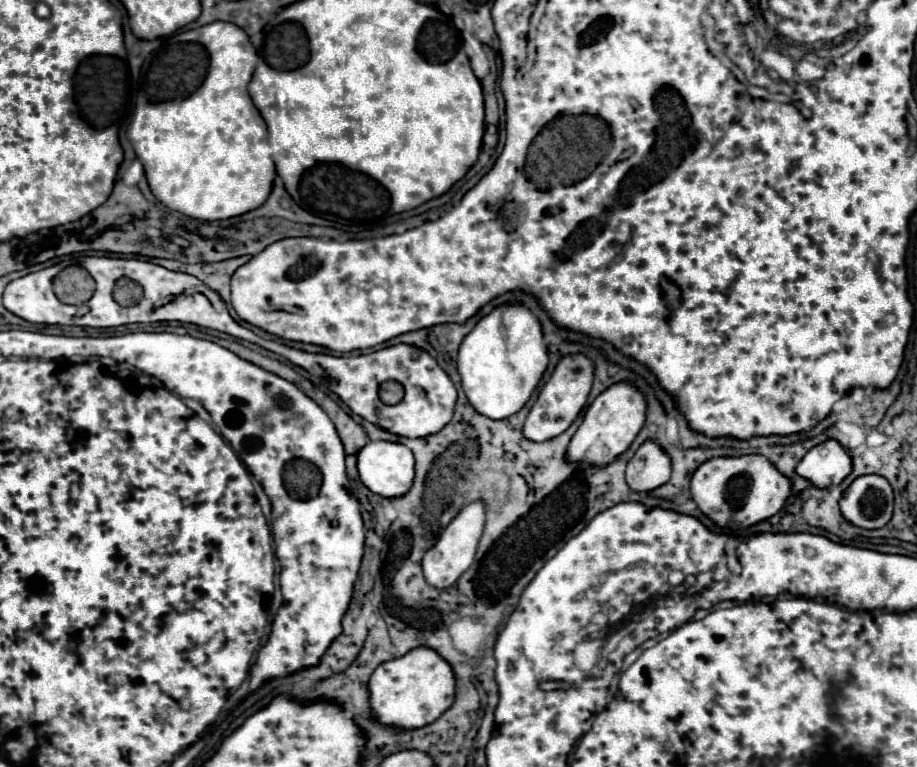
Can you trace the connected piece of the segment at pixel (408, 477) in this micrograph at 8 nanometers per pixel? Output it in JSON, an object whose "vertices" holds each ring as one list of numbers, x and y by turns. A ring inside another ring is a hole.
{"vertices":[[371,441,357,455,357,469,359,469,359,477,361,477,363,485,369,487,373,493,377,493,381,497,401,497,401,495,405,495,413,485,413,477,415,477,413,467,415,467,413,451,409,451,409,447,405,447,401,443]]}

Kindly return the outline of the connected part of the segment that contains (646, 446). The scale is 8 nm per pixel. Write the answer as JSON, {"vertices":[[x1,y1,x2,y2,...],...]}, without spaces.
{"vertices":[[647,439,627,463,627,483,633,491,653,491,671,479,671,459,667,451]]}

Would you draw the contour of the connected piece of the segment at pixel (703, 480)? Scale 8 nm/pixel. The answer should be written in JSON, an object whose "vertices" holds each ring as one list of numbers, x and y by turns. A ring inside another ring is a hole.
{"vertices":[[763,455,713,457,705,461,691,477,691,495,697,507,719,527,743,529,773,517,785,505,791,483]]}

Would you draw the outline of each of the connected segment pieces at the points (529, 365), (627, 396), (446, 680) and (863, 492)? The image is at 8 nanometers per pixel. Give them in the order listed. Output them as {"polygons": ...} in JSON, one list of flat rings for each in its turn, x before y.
{"polygons":[[[523,303,499,305,485,315,459,347,457,369,469,403,489,419,507,419,517,413,539,385,549,363,543,329,537,315]],[[621,381,611,387,607,387,587,409,581,427,573,435,567,459,569,461,589,461,593,465,607,465,617,455,621,455,637,437,645,423,645,411,647,411,647,399,631,381]],[[415,647,403,657,381,663,369,679,371,707,379,723,403,729,417,729,439,719,451,705,455,695,453,667,431,647]],[[881,475,857,477,839,501,843,517,863,529,879,529,893,515,893,489]]]}

